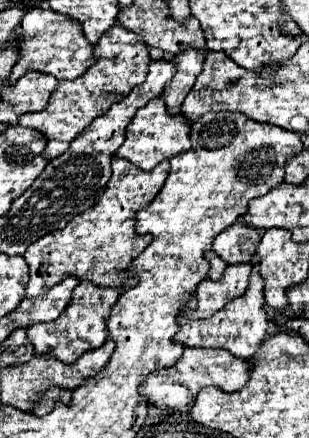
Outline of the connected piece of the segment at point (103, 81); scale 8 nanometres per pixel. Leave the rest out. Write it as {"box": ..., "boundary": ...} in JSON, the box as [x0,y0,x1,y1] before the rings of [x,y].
{"box":[20,25,150,159],"boundary":[[[114,25],[102,35],[94,47],[94,56],[98,60],[82,77],[58,83],[58,89],[52,93],[50,103],[44,111],[26,113],[20,117],[22,127],[32,127],[46,135],[48,139],[48,145],[44,149],[46,159],[60,157],[70,145],[70,141],[76,139],[96,117],[104,115],[112,107],[112,103],[118,103],[146,79],[150,65],[148,47],[140,39],[140,35],[134,35],[132,31],[126,31],[120,25]]]}

